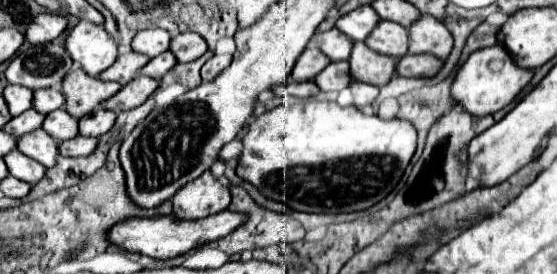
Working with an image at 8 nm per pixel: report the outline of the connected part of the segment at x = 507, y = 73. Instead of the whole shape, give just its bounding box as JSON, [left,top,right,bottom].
[452,44,532,116]

